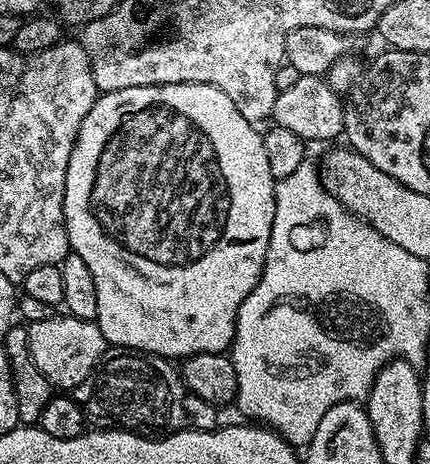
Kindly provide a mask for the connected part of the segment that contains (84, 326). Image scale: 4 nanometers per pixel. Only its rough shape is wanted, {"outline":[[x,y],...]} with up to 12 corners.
{"outline":[[53,313],[27,327],[33,365],[74,389],[108,350],[98,322]]}

